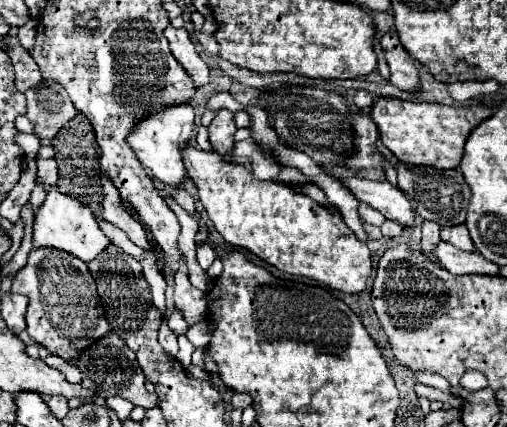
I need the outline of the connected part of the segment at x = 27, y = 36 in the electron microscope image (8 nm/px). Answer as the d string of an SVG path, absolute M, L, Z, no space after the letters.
M30 19L30 21L28 21L24 27L20 27L20 31L18 31L18 39L20 39L20 43L22 43L22 47L24 47L26 51L30 51L30 47L34 45L36 25L38 25L38 21L36 21L36 19Z

